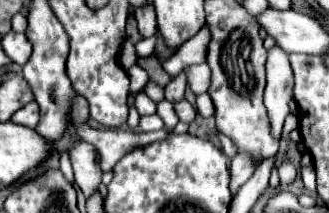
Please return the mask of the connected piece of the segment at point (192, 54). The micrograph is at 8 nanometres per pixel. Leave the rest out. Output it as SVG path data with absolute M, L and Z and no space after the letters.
M203 28L203 30L199 30L193 38L189 38L183 46L179 46L175 52L173 52L173 56L169 56L165 62L163 62L163 68L167 70L167 72L181 72L185 66L189 66L189 64L199 64L199 62L203 62L203 58L205 58L205 50L207 50L207 40L209 40L209 36L207 36L209 32Z

